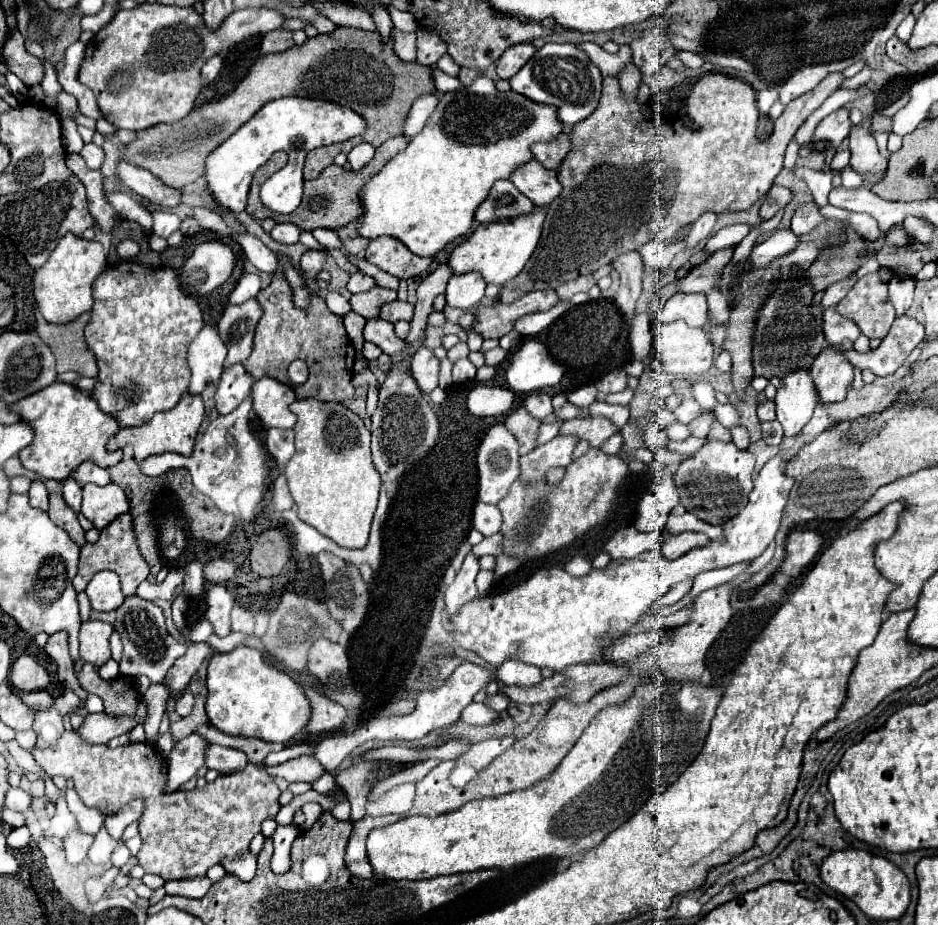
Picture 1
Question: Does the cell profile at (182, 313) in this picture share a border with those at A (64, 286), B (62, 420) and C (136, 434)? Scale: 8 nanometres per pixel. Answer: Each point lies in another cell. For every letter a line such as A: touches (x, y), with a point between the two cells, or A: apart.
A: touches (92, 287)
B: touches (102, 410)
C: touches (154, 414)

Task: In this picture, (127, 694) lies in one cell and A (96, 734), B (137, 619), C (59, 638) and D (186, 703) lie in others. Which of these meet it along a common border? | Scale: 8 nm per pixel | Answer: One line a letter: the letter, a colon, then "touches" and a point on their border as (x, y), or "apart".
A: touches (124, 715)
B: touches (128, 674)
C: touches (79, 684)
D: apart

